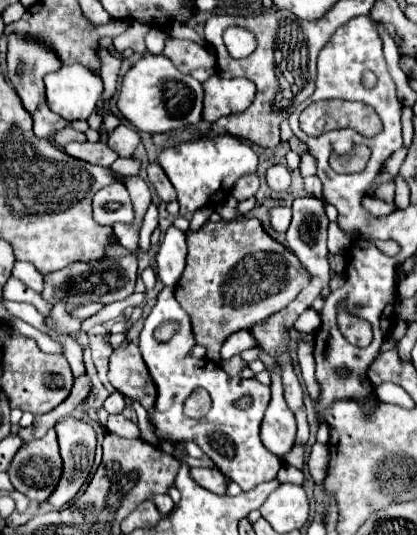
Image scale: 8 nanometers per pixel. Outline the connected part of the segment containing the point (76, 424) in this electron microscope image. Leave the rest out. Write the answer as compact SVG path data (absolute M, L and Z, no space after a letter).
M59 421L55 425L55 431L63 457L63 477L59 479L59 485L55 487L55 493L51 493L47 503L59 509L75 499L75 495L87 481L95 459L97 433L91 425L85 425L81 421Z

